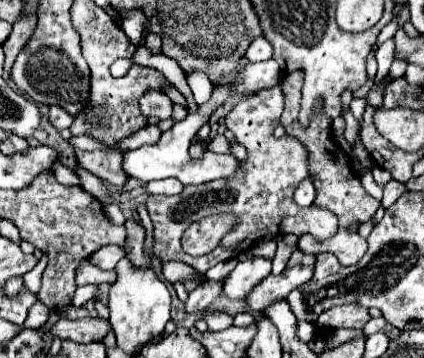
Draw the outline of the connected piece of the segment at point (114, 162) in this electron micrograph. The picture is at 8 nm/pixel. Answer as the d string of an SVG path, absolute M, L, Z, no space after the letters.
M76 148L74 154L76 154L76 160L80 166L90 170L98 178L102 178L104 182L122 186L128 180L126 174L122 174L122 166L120 166L122 152L120 150L102 148L102 150L94 150L94 152L84 152L84 150Z

